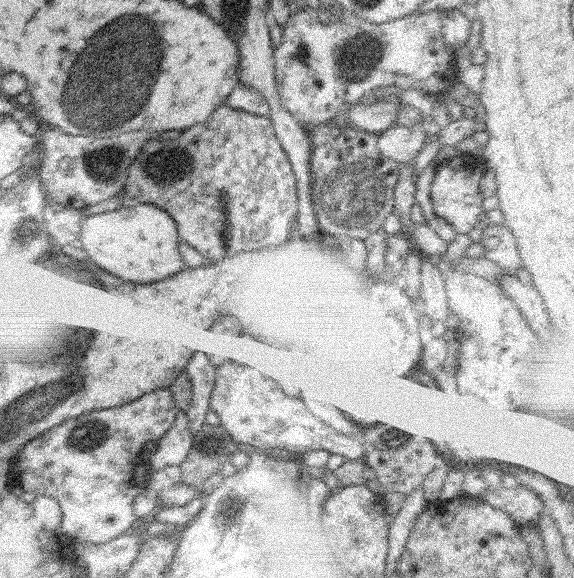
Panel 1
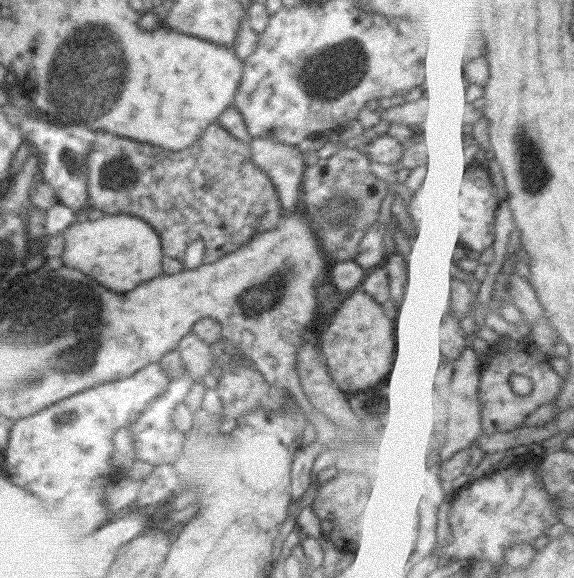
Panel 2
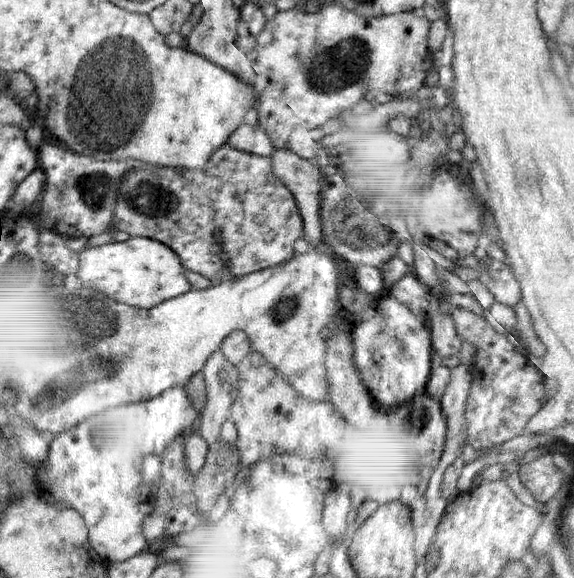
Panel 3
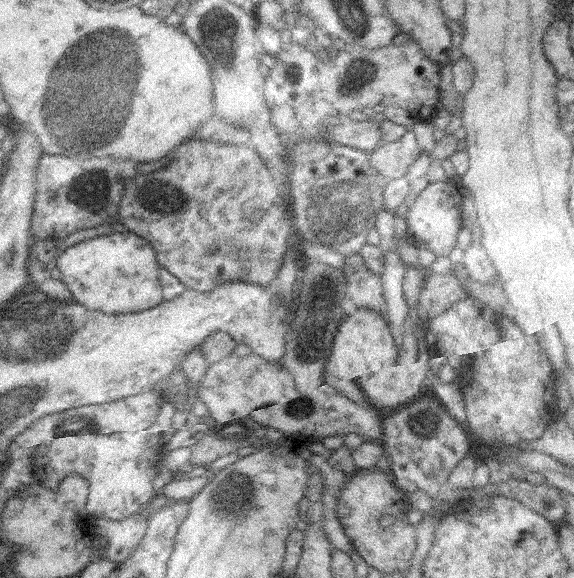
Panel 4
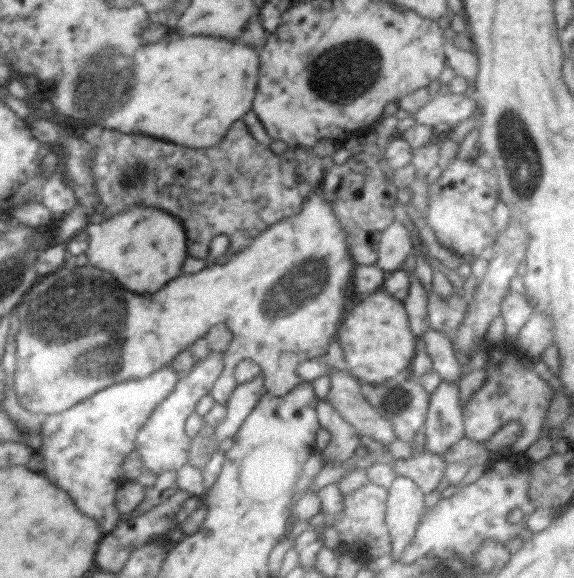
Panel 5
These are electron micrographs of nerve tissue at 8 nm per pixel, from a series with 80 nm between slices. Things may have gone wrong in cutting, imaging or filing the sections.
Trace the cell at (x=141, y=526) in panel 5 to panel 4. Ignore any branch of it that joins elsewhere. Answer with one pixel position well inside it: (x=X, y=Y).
(x=123, y=540)

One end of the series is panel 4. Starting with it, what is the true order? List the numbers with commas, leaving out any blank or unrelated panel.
4, 1, 3, 2, 5

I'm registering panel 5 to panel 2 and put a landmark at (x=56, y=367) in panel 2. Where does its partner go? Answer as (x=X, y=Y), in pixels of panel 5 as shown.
(x=84, y=368)

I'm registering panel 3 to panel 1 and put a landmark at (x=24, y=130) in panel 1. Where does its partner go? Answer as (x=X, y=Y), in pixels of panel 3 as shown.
(x=24, y=147)

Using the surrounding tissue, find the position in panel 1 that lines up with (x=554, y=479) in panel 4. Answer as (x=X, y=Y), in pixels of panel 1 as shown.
(x=522, y=484)

